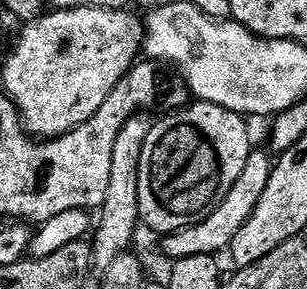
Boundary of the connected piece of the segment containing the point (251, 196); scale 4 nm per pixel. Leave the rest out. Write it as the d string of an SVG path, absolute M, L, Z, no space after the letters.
M250 150L247 165L243 169L243 173L239 173L239 181L235 181L231 193L227 193L227 197L223 197L221 204L215 209L215 213L211 213L201 223L173 231L160 240L161 251L169 258L169 261L176 261L183 257L199 257L200 255L217 257L220 256L220 251L222 254L228 249L231 241L235 241L235 233L239 233L239 229L243 229L243 225L247 225L247 217L251 217L251 213L255 213L255 205L259 205L259 197L263 197L263 192L267 190L267 181L271 181L275 159L268 150L266 151Z

